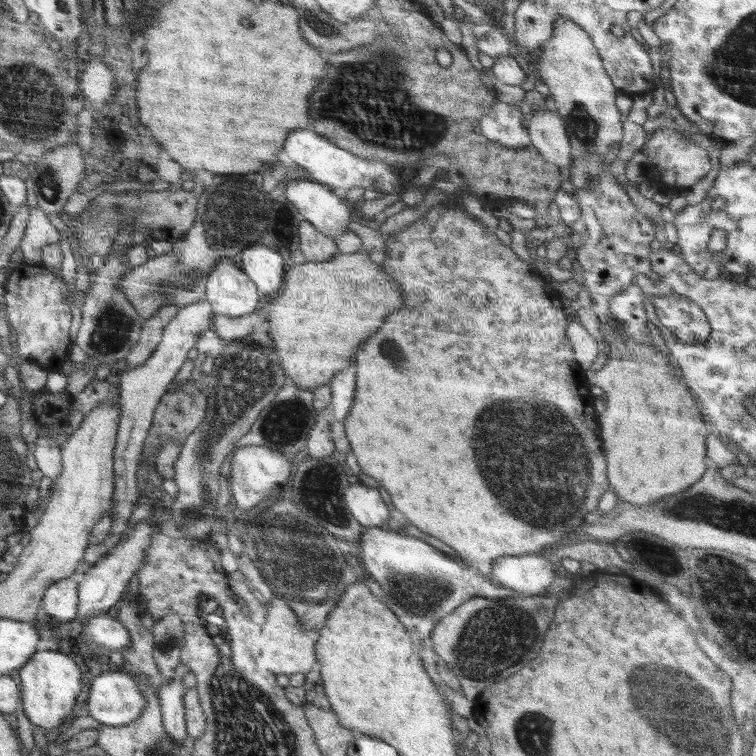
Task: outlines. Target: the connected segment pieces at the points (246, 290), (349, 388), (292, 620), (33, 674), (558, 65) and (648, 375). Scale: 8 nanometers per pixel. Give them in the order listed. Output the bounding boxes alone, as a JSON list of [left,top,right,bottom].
[[204,258,262,317],[329,363,356,422],[262,597,319,675],[15,651,82,734],[534,19,623,154],[588,313,710,505]]

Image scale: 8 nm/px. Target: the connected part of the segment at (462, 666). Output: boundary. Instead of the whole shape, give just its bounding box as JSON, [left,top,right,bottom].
[434,594,561,701]

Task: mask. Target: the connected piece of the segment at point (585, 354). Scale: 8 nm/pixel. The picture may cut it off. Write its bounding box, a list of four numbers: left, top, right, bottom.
[566,317,600,370]

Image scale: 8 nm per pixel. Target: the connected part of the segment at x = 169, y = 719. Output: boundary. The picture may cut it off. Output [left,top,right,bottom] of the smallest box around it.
[158,677,188,744]

